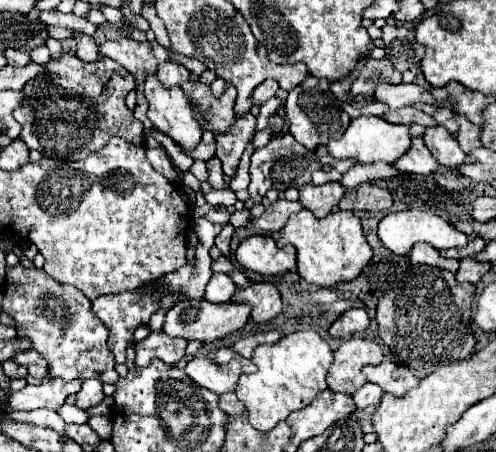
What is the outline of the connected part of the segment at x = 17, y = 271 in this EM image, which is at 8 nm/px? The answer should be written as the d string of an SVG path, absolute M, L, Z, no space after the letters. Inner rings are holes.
M7 267L5 271L5 289L3 289L3 301L1 309L9 313L17 321L17 333L19 337L27 337L33 343L33 349L39 351L49 361L49 377L61 377L65 381L83 381L83 379L99 379L101 383L117 383L119 375L115 371L115 359L111 355L111 349L107 347L107 327L93 315L91 301L71 285L59 285L51 275L47 275L43 269L37 267Z

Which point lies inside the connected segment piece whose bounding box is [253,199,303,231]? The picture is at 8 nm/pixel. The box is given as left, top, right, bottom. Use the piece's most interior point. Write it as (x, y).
(276, 215)

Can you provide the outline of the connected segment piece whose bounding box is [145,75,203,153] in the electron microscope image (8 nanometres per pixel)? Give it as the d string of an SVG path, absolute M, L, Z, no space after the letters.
M157 75L147 77L145 81L145 97L149 101L149 119L153 127L171 137L185 153L193 151L201 141L201 127L193 117L189 99L185 97L181 87L165 89Z

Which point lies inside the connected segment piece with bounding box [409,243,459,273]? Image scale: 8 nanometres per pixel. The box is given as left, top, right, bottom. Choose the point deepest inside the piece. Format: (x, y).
(422, 253)

